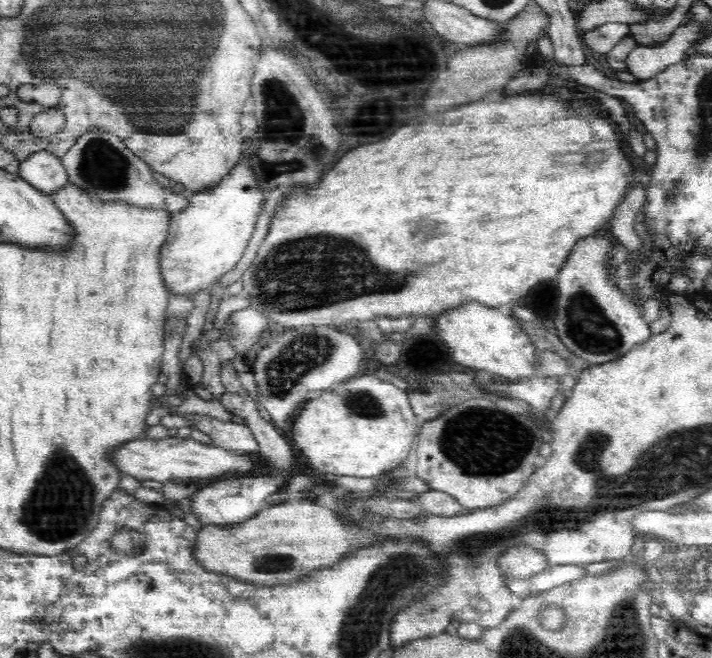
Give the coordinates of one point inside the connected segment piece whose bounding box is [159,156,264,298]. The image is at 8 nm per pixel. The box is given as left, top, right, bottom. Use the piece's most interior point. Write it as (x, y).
(206, 239)

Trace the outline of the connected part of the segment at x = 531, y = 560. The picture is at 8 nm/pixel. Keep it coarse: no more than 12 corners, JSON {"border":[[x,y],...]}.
{"border":[[523,545],[502,554],[509,578],[530,578],[549,564],[542,551]]}

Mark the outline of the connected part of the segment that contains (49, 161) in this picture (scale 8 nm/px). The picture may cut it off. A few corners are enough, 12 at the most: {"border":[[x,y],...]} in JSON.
{"border":[[40,150],[18,175],[47,195],[69,178],[59,156]]}

